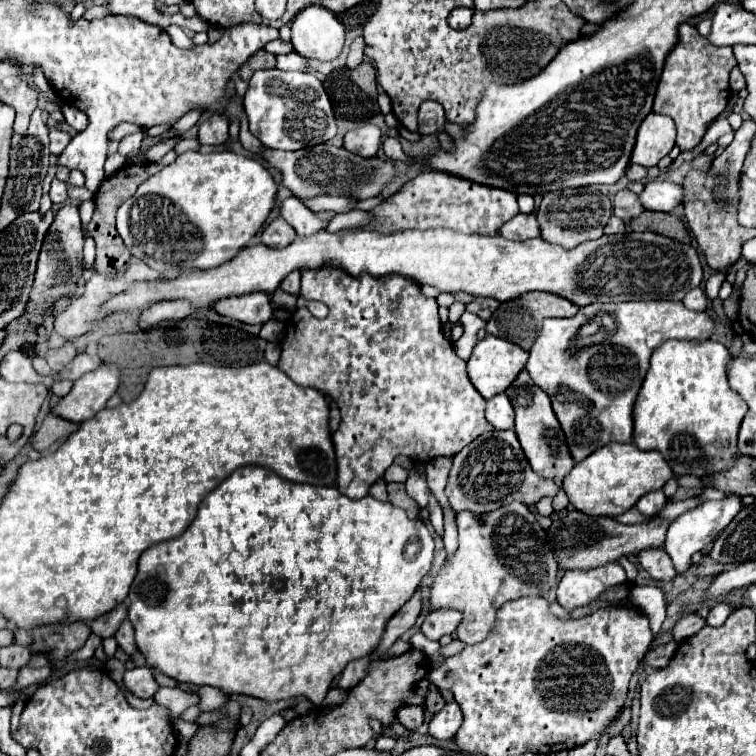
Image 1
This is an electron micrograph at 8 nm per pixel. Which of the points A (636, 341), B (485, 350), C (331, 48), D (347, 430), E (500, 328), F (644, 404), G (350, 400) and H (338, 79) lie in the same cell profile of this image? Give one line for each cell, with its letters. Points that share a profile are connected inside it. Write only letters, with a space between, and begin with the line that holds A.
A
B
C
D G
E
F
H

